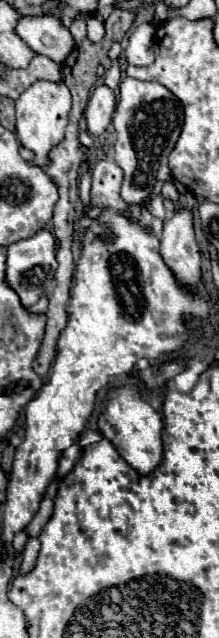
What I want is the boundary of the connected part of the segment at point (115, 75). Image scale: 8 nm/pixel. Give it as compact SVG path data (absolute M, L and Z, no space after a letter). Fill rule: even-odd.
M113 58L113 60L111 60L111 66L109 66L103 82L105 82L109 88L113 88L115 92L119 90L119 82L121 82L121 60L119 60L119 58Z

